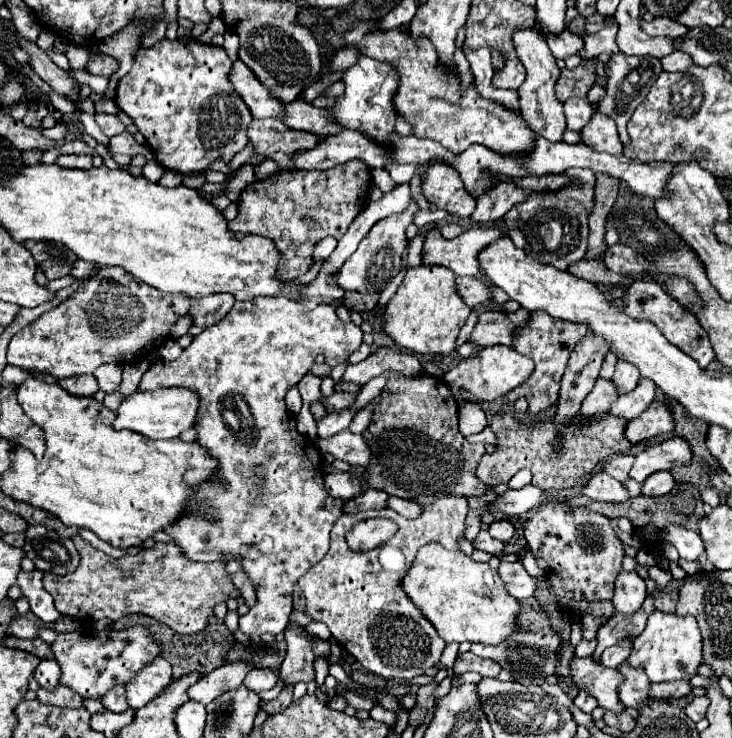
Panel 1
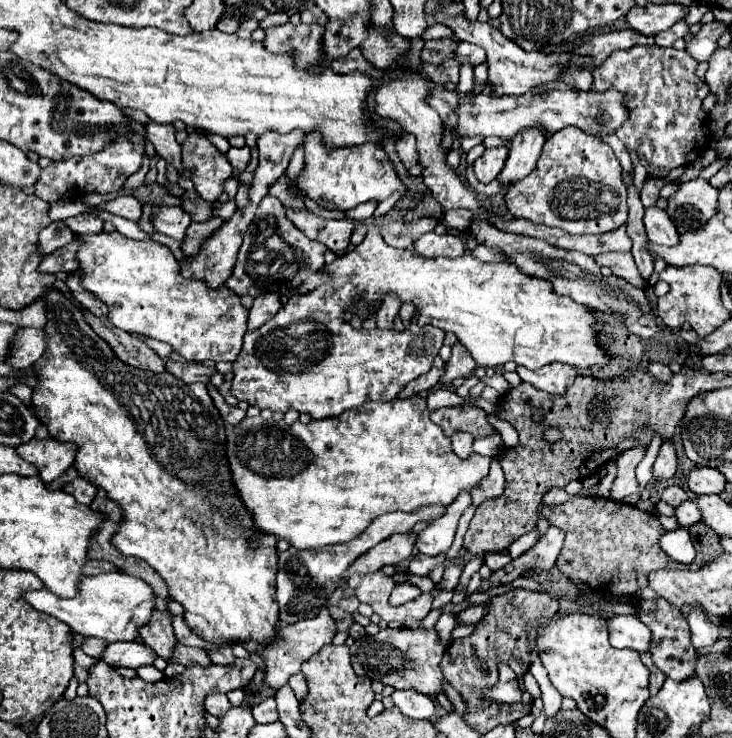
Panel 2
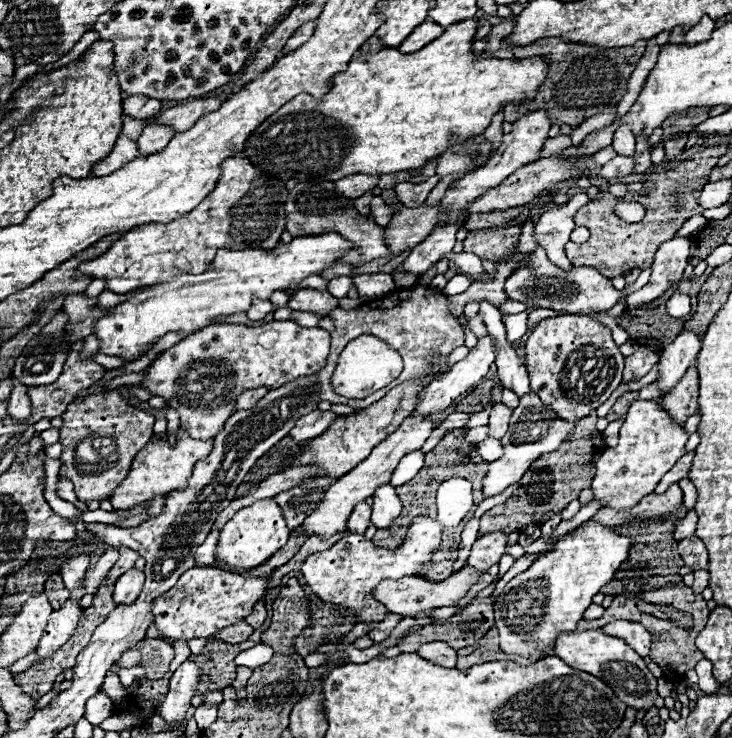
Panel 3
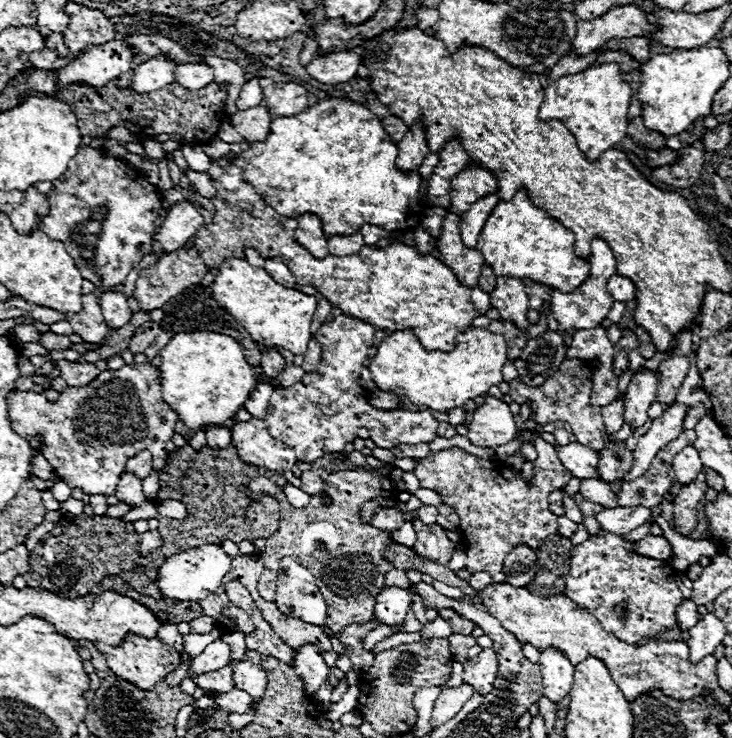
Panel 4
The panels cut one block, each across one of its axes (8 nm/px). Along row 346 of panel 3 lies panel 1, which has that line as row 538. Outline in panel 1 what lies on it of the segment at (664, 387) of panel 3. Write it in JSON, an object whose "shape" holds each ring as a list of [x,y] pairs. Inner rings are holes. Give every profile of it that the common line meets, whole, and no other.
{"shape":[[[670,524],[670,526],[662,528],[662,534],[664,532],[666,532],[666,540],[678,548],[682,558],[698,560],[704,554],[704,542],[698,536],[698,532],[692,532],[688,528],[676,526],[676,524]]]}

